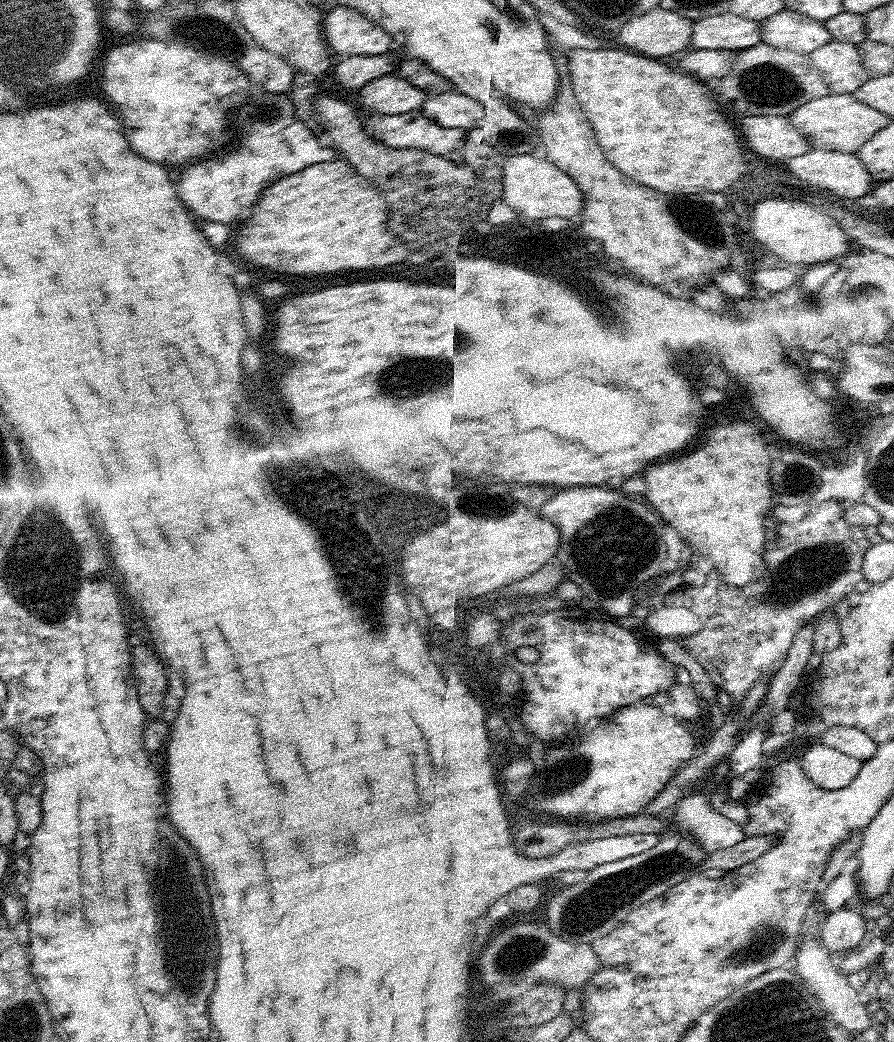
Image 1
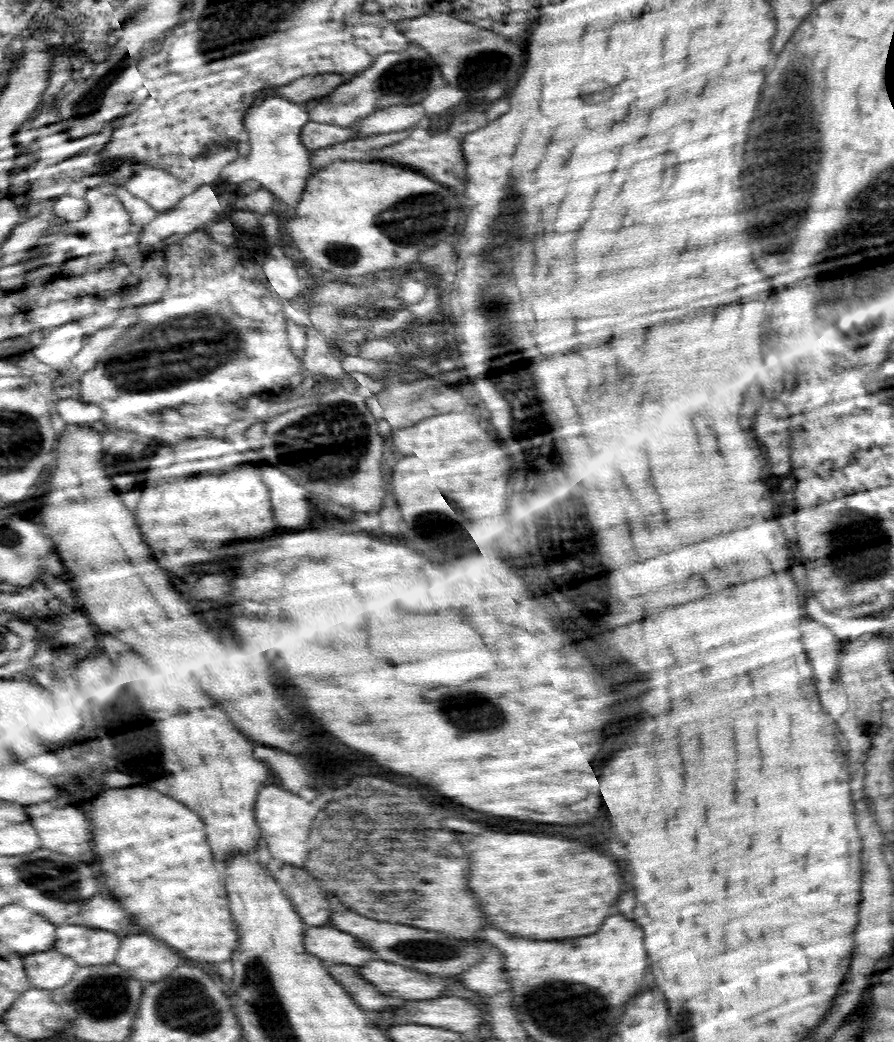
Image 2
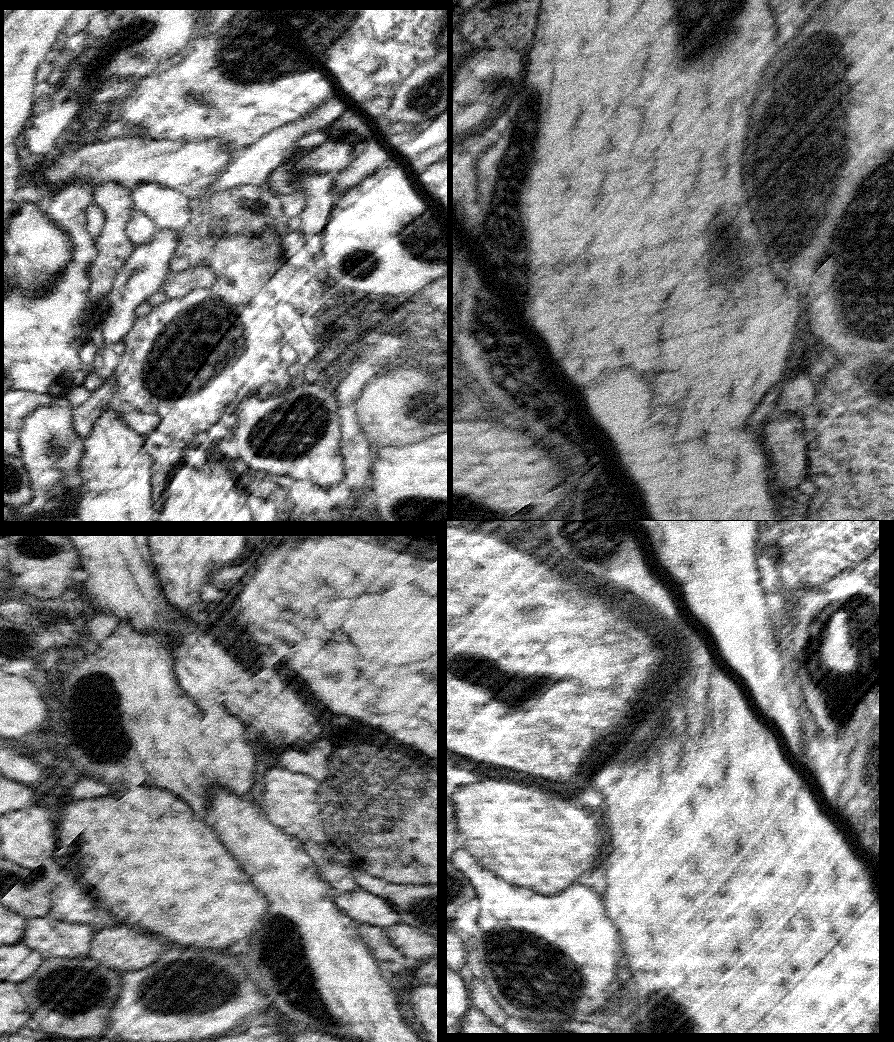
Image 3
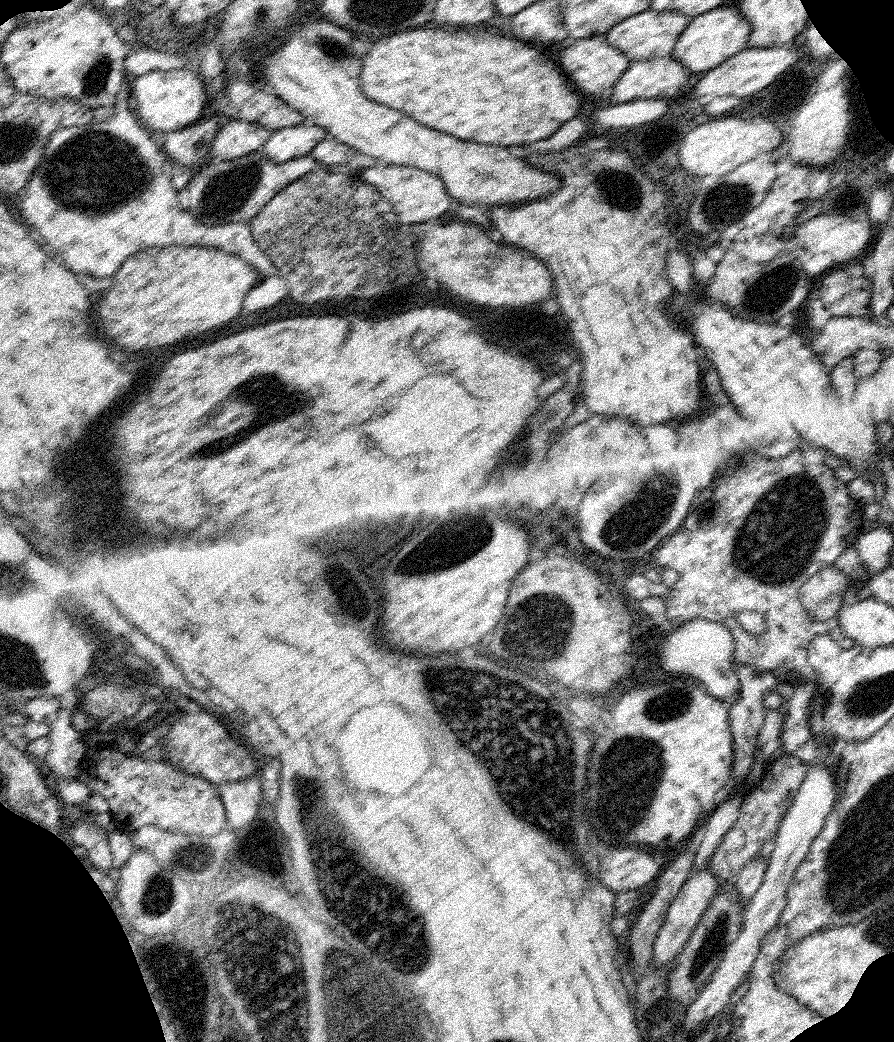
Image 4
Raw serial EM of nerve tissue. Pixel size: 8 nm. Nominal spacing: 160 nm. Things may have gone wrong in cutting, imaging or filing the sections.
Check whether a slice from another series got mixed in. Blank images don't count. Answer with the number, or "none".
none

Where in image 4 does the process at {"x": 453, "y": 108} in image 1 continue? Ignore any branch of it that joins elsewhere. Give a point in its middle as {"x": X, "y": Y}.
{"x": 286, "y": 144}

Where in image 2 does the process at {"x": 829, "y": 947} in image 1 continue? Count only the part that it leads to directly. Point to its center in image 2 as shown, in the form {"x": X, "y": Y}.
{"x": 151, "y": 11}

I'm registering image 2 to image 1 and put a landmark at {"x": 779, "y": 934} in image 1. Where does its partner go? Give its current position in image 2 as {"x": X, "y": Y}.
{"x": 221, "y": 11}

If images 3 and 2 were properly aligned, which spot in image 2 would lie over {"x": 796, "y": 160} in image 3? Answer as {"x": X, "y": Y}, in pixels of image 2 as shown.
{"x": 785, "y": 150}

